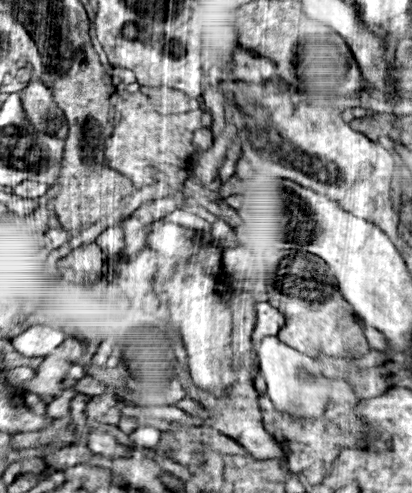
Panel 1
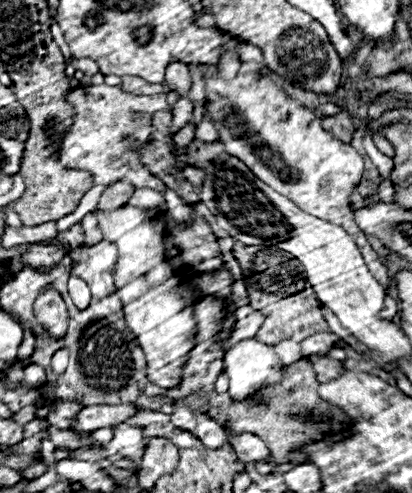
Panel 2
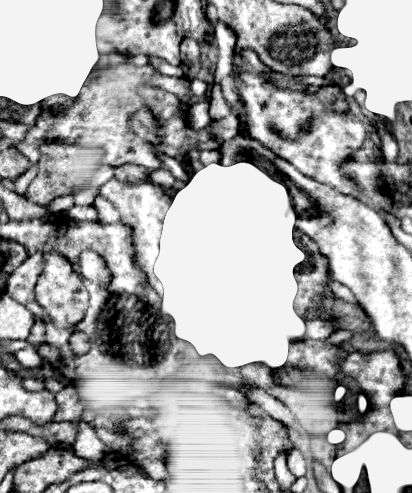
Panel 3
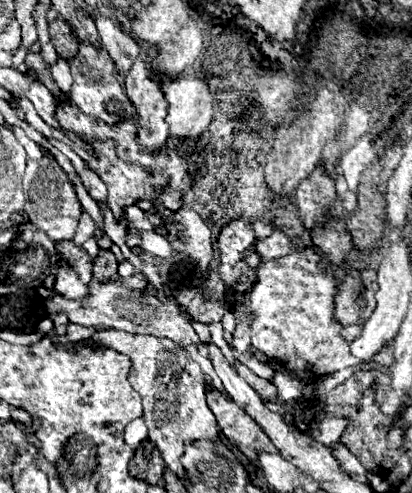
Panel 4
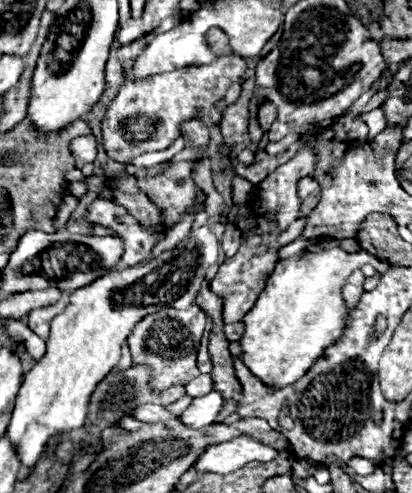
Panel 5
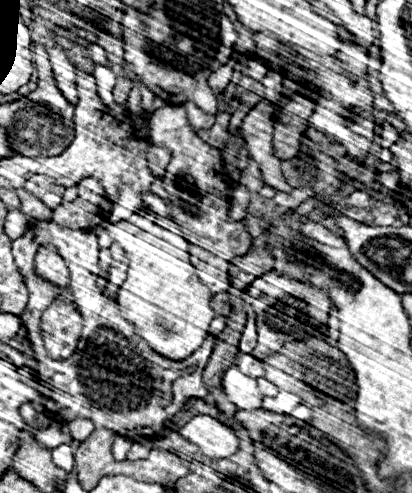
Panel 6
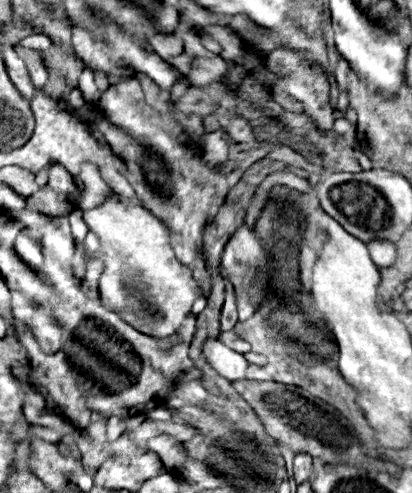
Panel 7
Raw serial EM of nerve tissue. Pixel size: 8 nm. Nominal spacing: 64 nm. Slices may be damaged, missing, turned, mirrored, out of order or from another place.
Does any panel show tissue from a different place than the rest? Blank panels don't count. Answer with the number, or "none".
4

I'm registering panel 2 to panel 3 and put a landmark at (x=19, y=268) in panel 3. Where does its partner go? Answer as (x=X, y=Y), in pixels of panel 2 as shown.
(x=14, y=284)

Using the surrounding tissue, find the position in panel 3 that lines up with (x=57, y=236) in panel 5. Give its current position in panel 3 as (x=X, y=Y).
(x=393, y=161)

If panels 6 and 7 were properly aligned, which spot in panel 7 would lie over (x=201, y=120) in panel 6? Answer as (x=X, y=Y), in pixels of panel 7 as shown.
(x=155, y=92)

